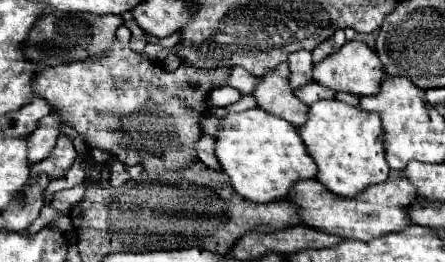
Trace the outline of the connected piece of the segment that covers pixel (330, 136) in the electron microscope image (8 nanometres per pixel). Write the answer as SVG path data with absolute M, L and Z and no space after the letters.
M319 100L309 108L309 122L299 128L299 134L319 166L317 180L337 196L357 196L373 184L389 178L391 168L385 160L383 128L377 112L347 106L341 100Z

